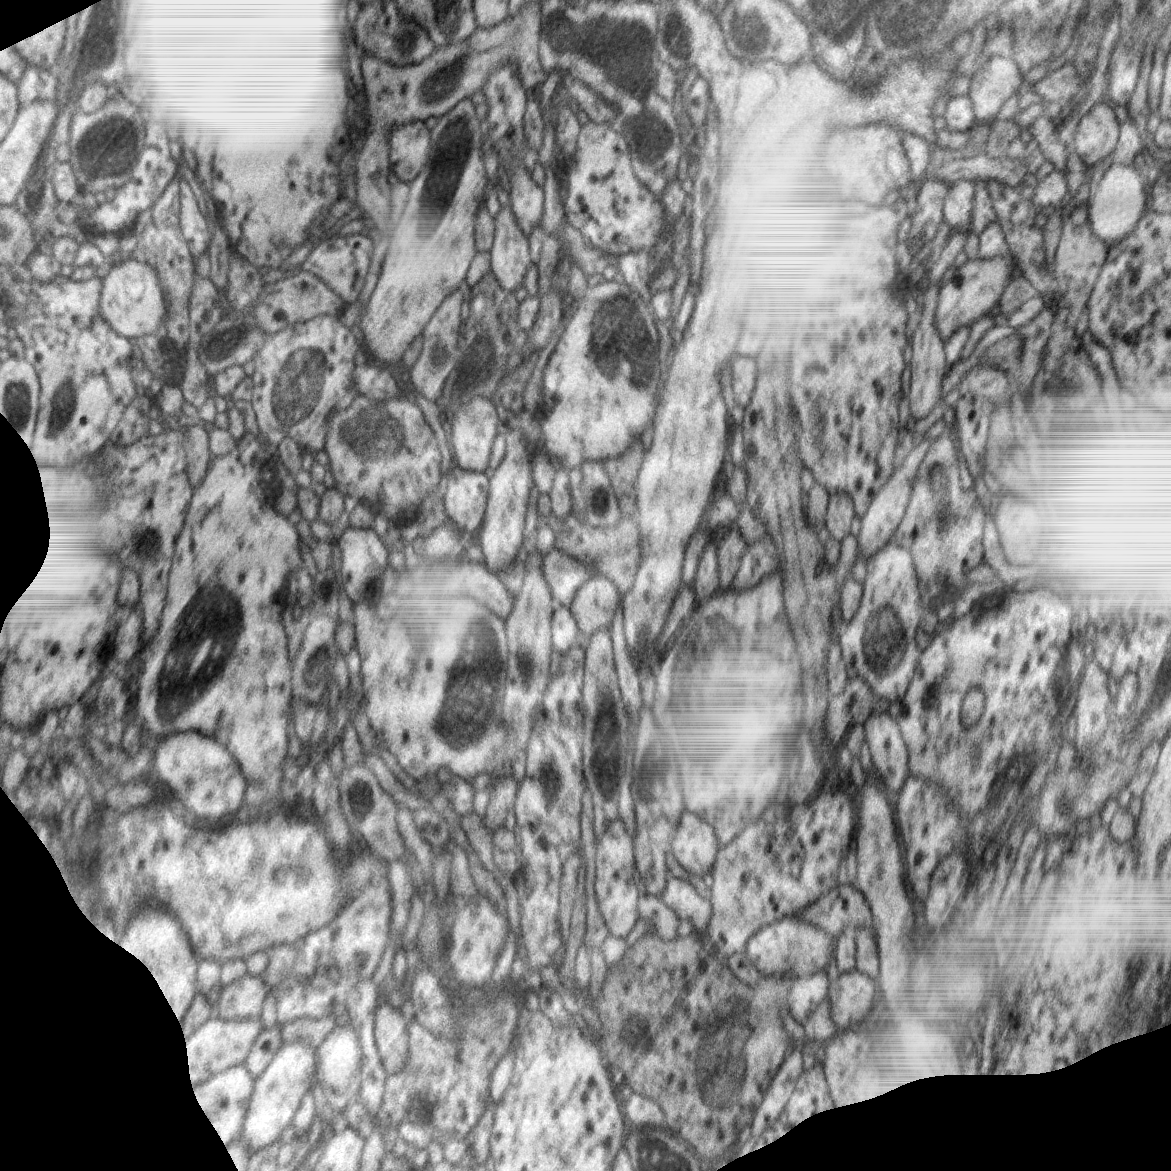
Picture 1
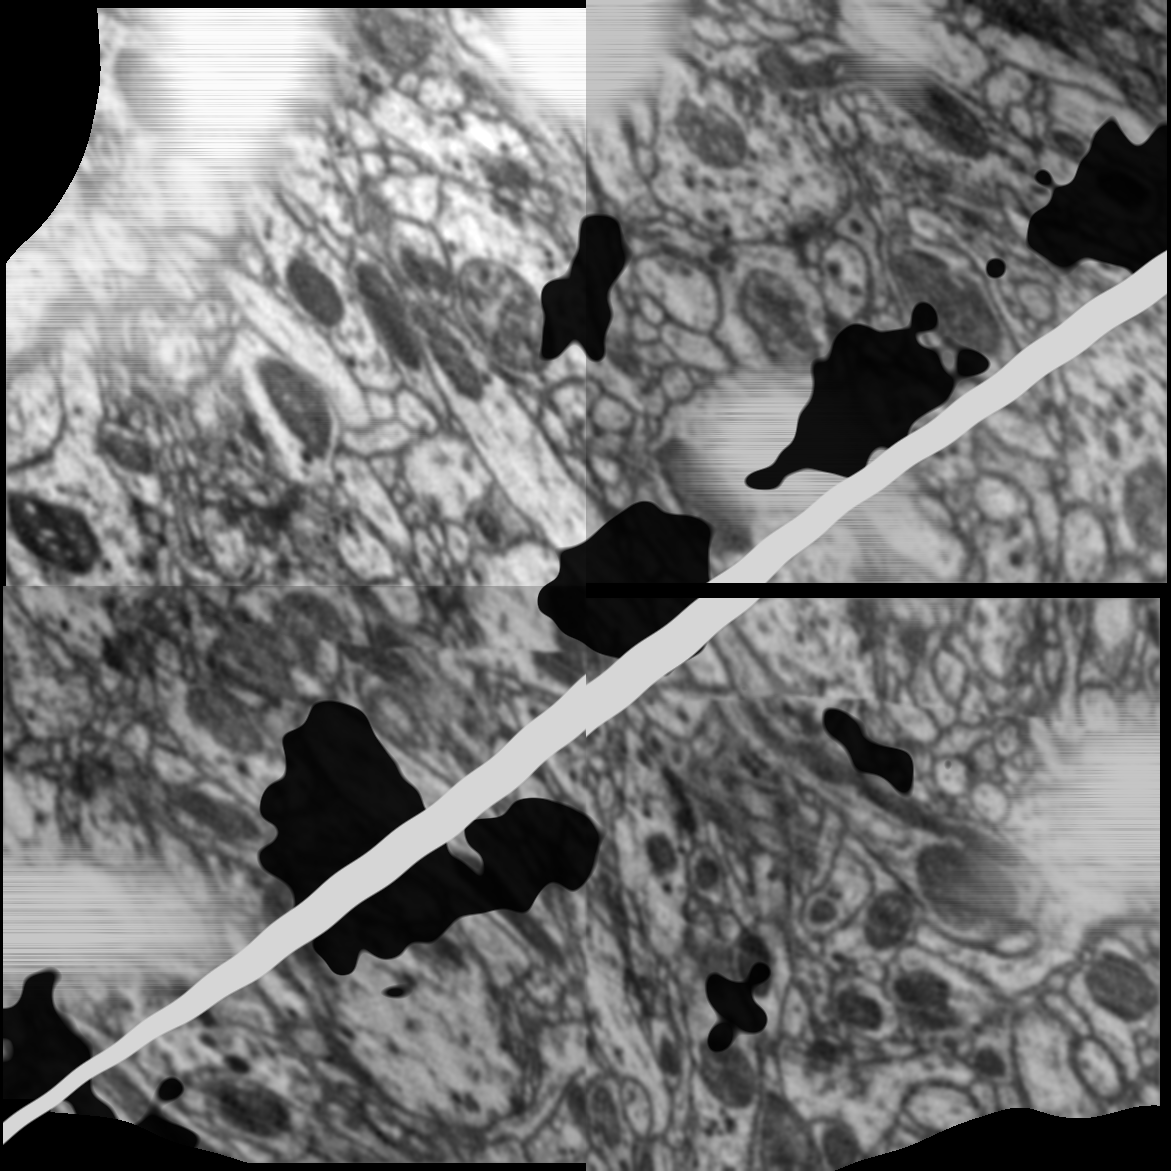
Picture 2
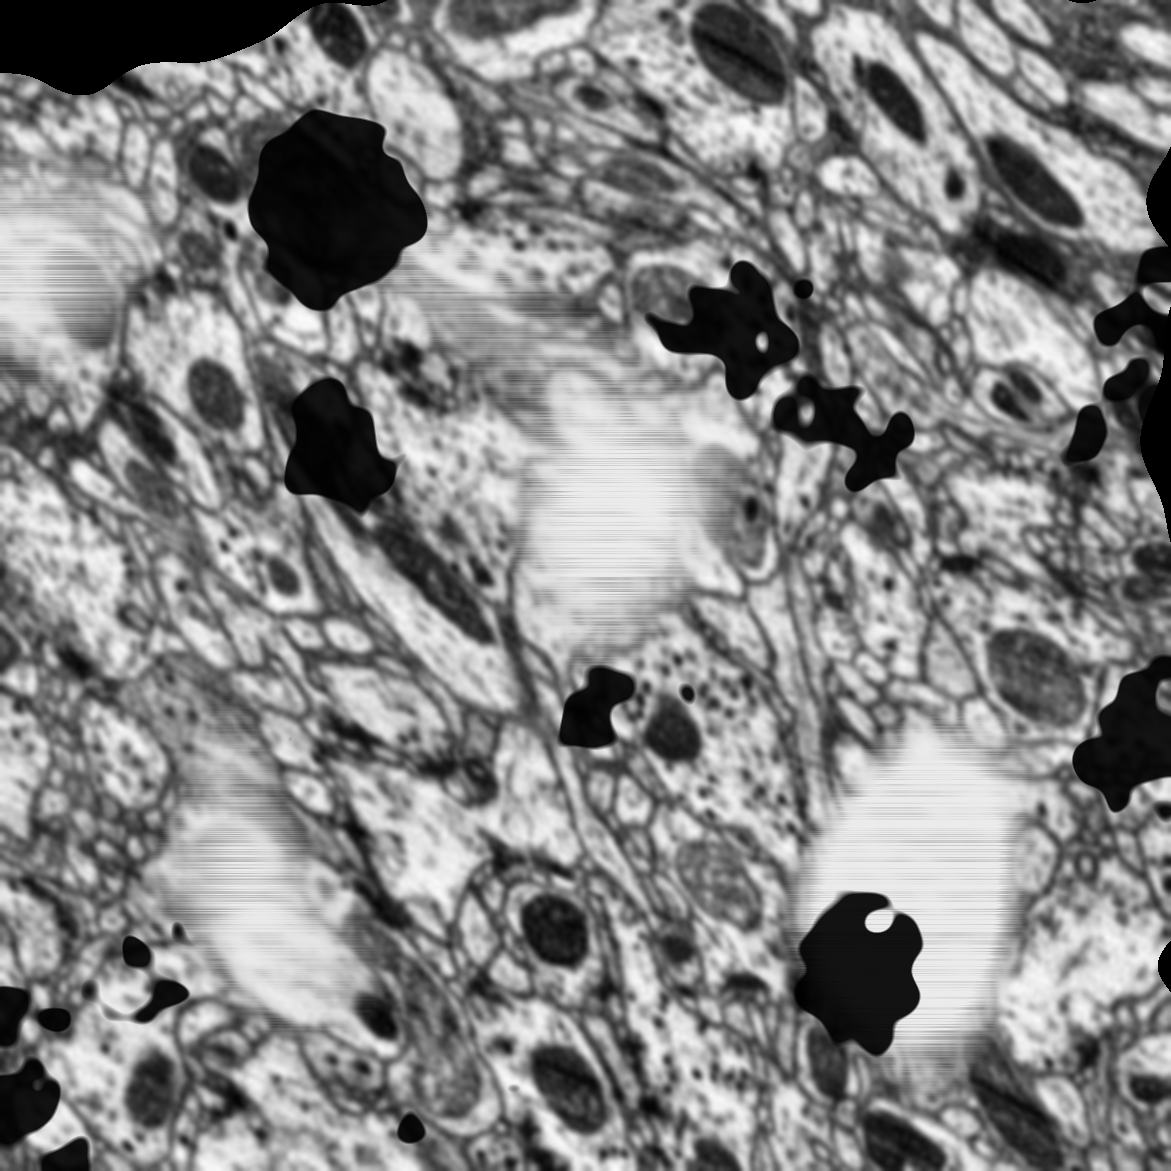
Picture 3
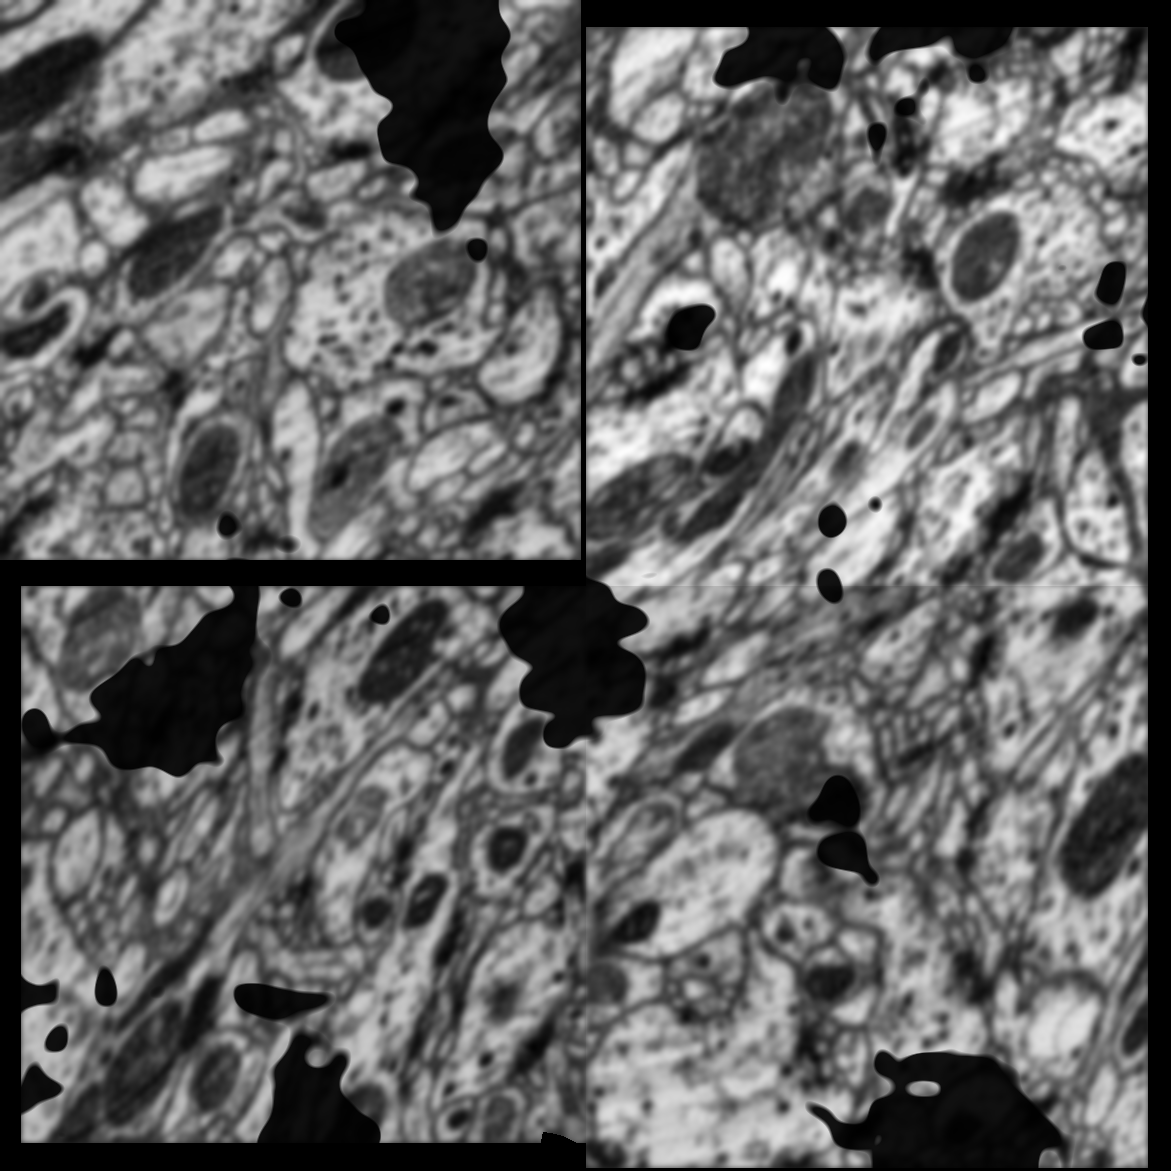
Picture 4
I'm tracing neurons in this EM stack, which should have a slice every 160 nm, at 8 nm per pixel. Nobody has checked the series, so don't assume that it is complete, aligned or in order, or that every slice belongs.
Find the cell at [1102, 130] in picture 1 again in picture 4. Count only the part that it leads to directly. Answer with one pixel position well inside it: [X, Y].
[78, 852]

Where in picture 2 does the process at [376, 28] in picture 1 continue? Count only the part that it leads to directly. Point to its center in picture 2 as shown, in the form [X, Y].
[572, 1129]

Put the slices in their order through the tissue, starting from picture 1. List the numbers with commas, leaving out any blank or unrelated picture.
1, 2, 4, 3

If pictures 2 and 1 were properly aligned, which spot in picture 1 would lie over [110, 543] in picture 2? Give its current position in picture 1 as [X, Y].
[249, 612]

